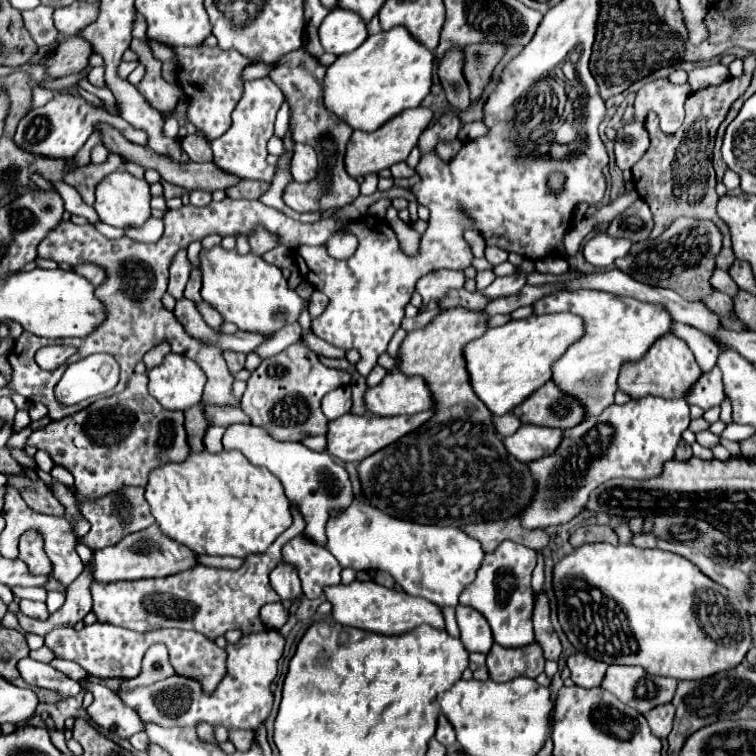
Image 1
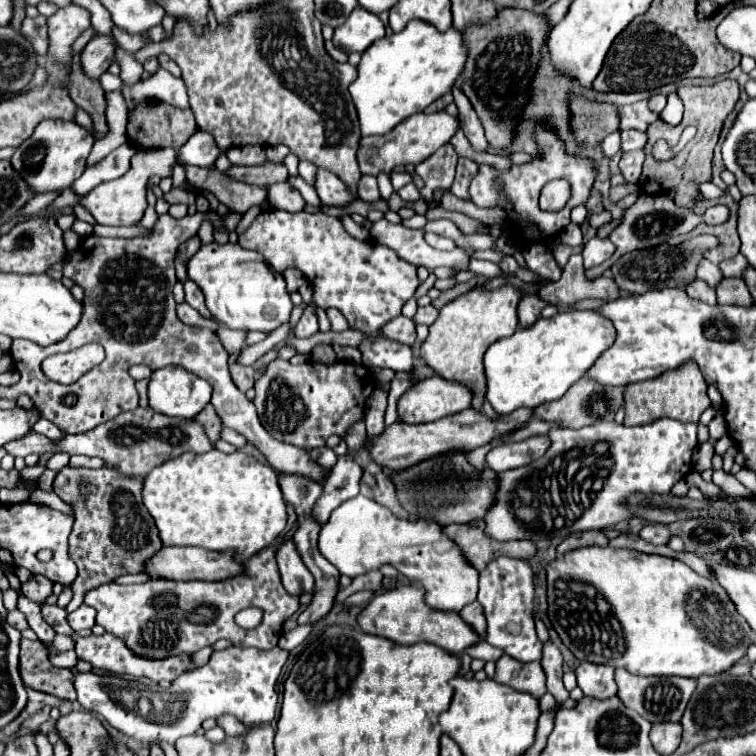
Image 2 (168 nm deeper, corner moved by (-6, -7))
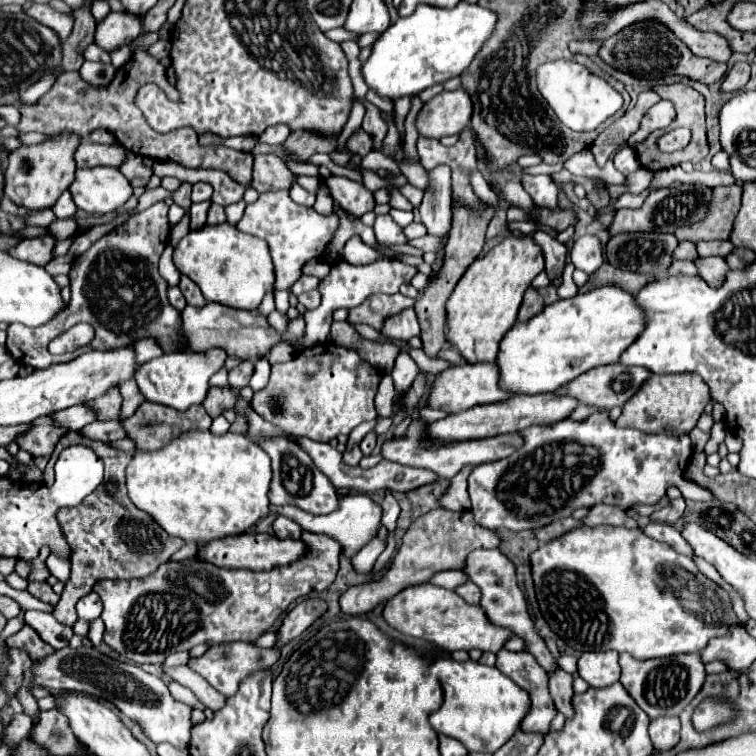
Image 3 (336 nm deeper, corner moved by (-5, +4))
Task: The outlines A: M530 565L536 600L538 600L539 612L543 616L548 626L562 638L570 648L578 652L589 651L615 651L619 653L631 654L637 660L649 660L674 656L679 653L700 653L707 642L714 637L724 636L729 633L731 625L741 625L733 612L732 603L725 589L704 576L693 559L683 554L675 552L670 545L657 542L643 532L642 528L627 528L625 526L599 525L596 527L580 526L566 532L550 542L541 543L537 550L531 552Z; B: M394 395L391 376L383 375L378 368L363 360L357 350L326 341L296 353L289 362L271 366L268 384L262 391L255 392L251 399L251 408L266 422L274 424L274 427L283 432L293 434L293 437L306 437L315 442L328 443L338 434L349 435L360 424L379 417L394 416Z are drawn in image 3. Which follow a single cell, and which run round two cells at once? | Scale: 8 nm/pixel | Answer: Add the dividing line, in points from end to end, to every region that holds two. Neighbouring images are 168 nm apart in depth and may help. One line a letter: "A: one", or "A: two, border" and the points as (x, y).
A: one
B: two, border (383, 375), (373, 397), (375, 412), (378, 417)

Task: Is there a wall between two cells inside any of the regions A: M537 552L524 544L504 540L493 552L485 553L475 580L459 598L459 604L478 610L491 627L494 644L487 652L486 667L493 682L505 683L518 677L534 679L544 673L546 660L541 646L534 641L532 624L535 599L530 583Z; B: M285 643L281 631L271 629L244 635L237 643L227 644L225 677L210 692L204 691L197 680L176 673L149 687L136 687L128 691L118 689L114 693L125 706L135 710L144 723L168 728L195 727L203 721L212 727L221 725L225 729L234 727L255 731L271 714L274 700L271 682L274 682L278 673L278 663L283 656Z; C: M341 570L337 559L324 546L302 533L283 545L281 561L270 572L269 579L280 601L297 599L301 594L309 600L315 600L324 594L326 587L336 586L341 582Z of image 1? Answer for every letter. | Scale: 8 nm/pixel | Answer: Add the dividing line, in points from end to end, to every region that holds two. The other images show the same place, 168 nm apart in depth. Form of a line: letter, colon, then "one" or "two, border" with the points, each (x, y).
A: two, border (533, 640), (531, 643), (520, 647), (506, 647), (494, 643)
B: one
C: two, border (281, 560), (290, 563), (297, 570), (302, 593)

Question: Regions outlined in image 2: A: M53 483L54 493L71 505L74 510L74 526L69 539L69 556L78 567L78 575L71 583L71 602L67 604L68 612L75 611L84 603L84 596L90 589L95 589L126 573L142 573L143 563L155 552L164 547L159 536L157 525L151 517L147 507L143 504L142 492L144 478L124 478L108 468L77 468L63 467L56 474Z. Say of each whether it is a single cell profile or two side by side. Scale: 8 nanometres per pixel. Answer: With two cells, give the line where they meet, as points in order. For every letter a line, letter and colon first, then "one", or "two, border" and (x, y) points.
A: one

